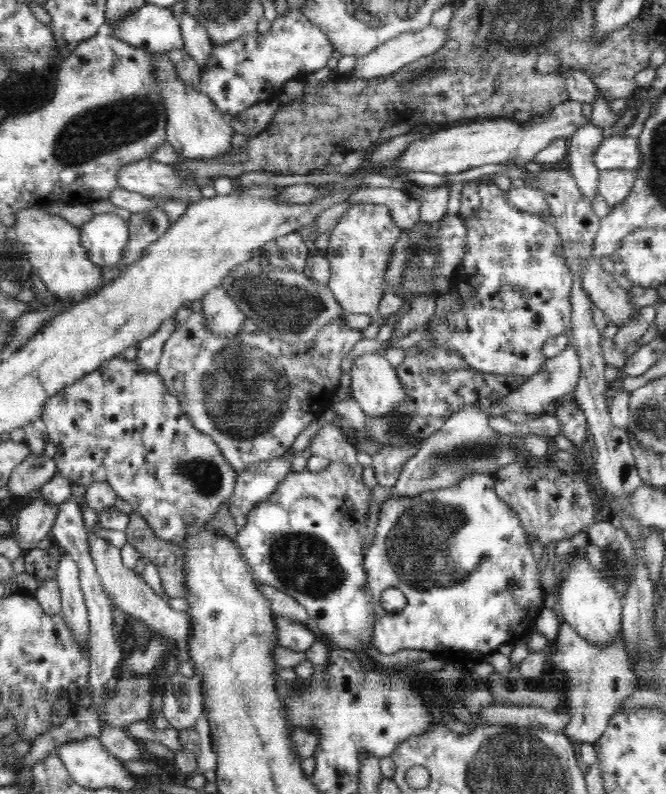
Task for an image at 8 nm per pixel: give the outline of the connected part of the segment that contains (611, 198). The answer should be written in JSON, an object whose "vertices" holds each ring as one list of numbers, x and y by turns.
{"vertices":[[626,169,600,171,598,175,598,192,610,207,615,207,622,200,628,200,632,192,635,173]]}

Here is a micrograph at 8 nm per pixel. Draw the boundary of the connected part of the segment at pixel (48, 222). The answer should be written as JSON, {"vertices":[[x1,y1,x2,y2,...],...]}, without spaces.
{"vertices":[[38,206,18,210,12,220,15,223,12,233,16,242,26,252,34,272,37,272,46,288,59,301,83,301,98,290,98,286,102,284,102,267,90,261,89,254,80,241,79,228,60,215,46,213]]}

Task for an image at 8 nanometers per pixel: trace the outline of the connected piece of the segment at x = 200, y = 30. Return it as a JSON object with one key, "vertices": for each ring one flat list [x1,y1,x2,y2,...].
{"vertices":[[188,11,179,15,180,28,184,42,184,53,192,56,203,71,207,67,208,58,212,56,213,43,208,37,206,27,198,19,188,15]]}

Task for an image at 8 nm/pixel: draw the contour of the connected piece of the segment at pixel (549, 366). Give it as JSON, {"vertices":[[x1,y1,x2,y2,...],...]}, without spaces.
{"vertices":[[568,342,567,345,564,345,562,352,555,357,547,358,542,368,540,368,540,372,526,377,520,388,508,393,506,398,500,400,499,405,507,412,526,412,540,416,547,411,551,411,554,404,558,401,572,395,580,378,579,372,579,360,575,346]]}

